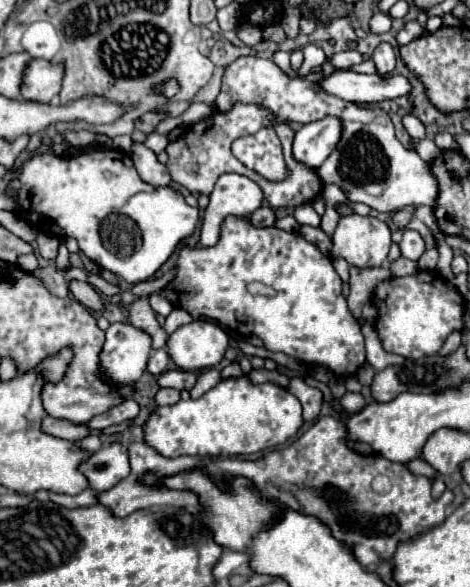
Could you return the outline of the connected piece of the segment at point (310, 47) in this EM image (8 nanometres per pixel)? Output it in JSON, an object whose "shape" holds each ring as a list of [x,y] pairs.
{"shape":[[[308,44],[303,49],[304,60],[301,67],[297,70],[297,77],[306,76],[313,67],[322,66],[326,61],[326,56],[321,48],[314,44]]]}

